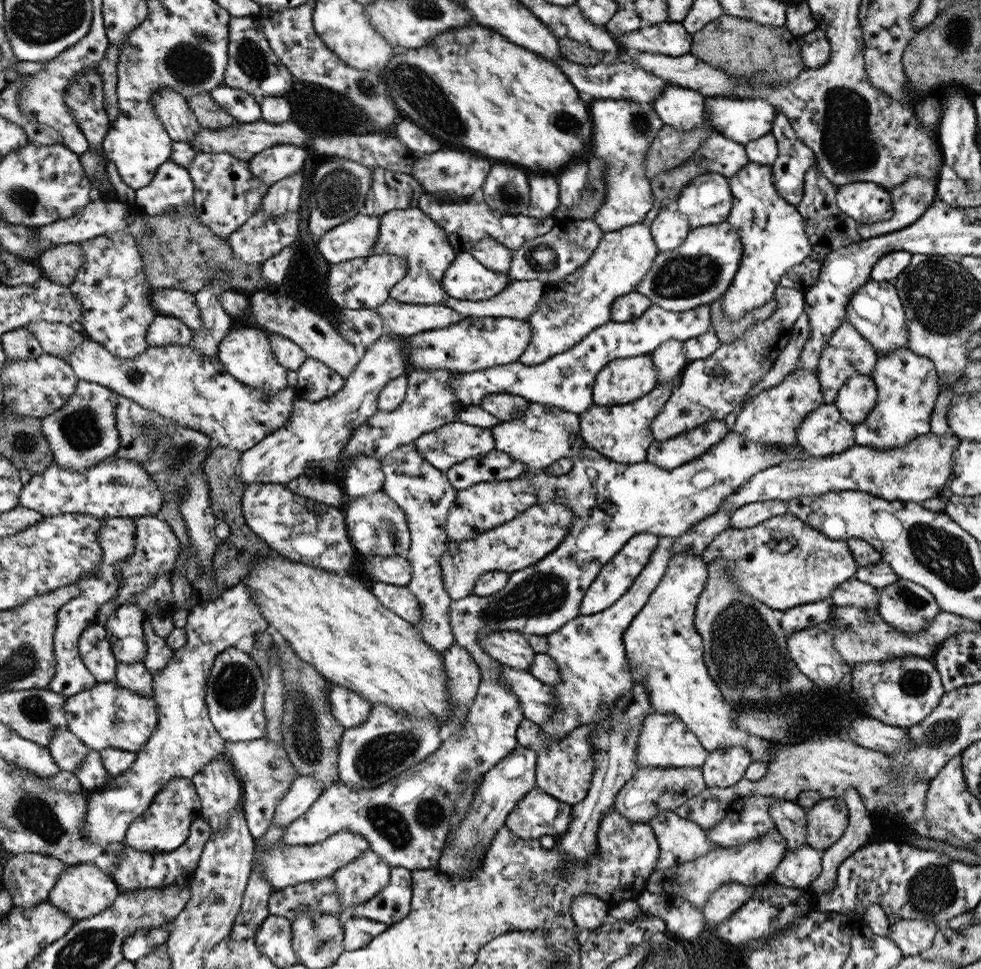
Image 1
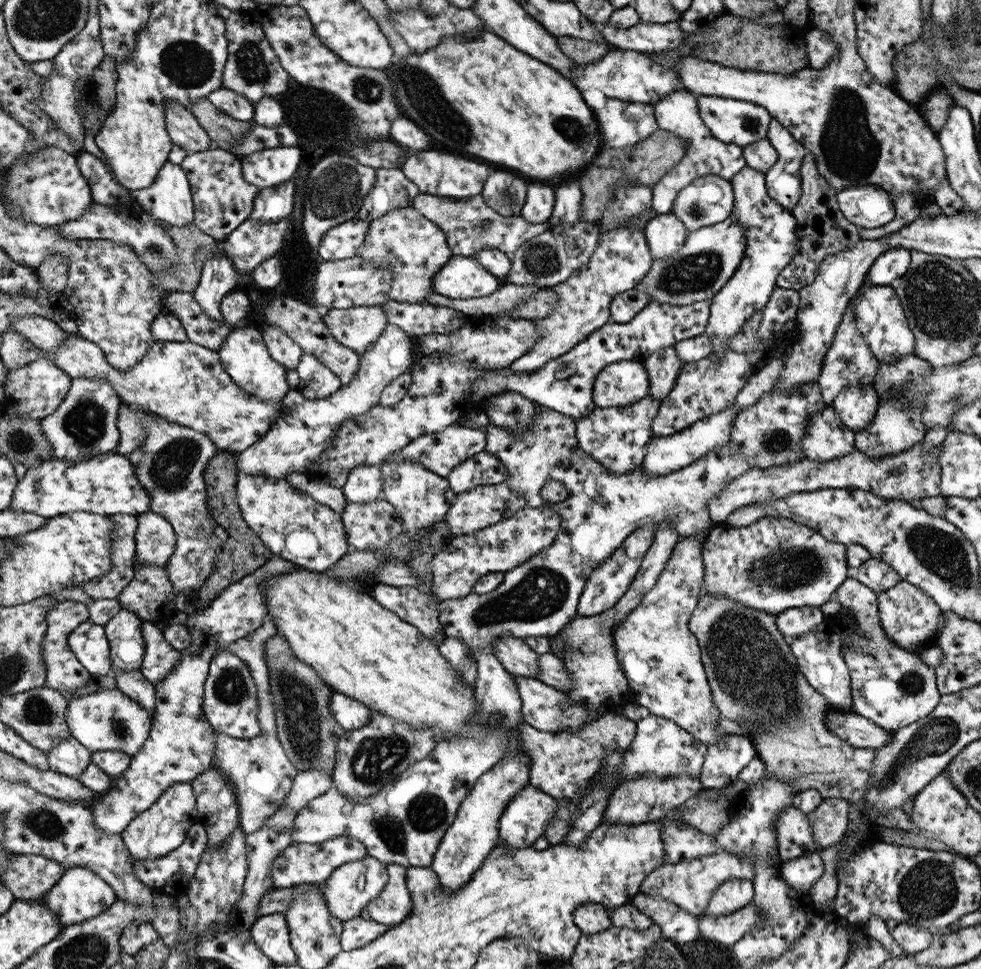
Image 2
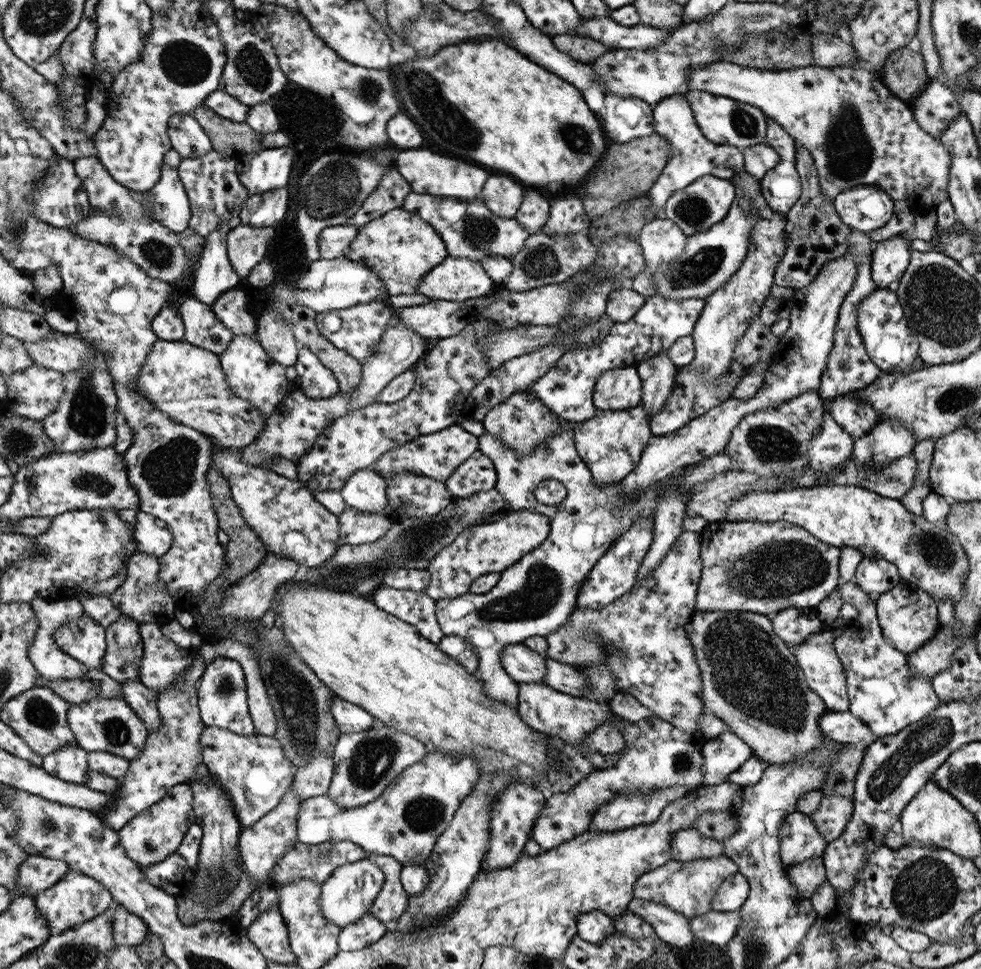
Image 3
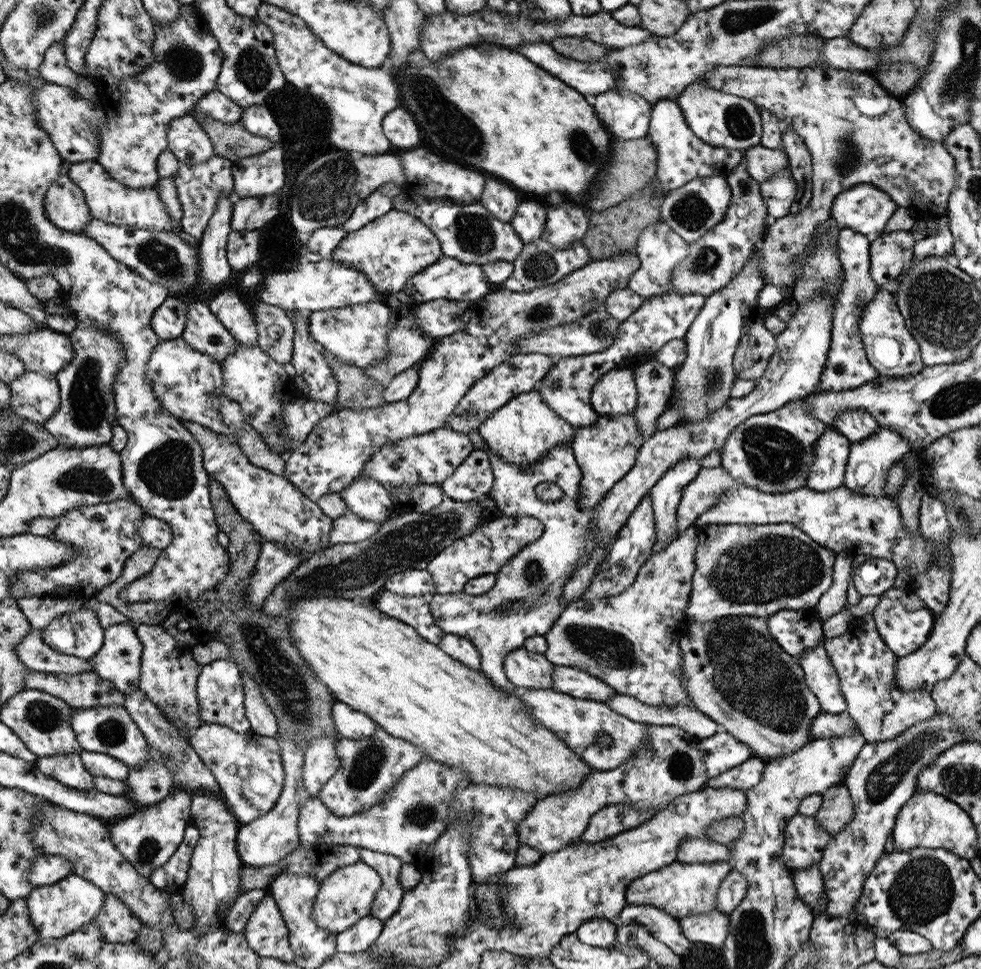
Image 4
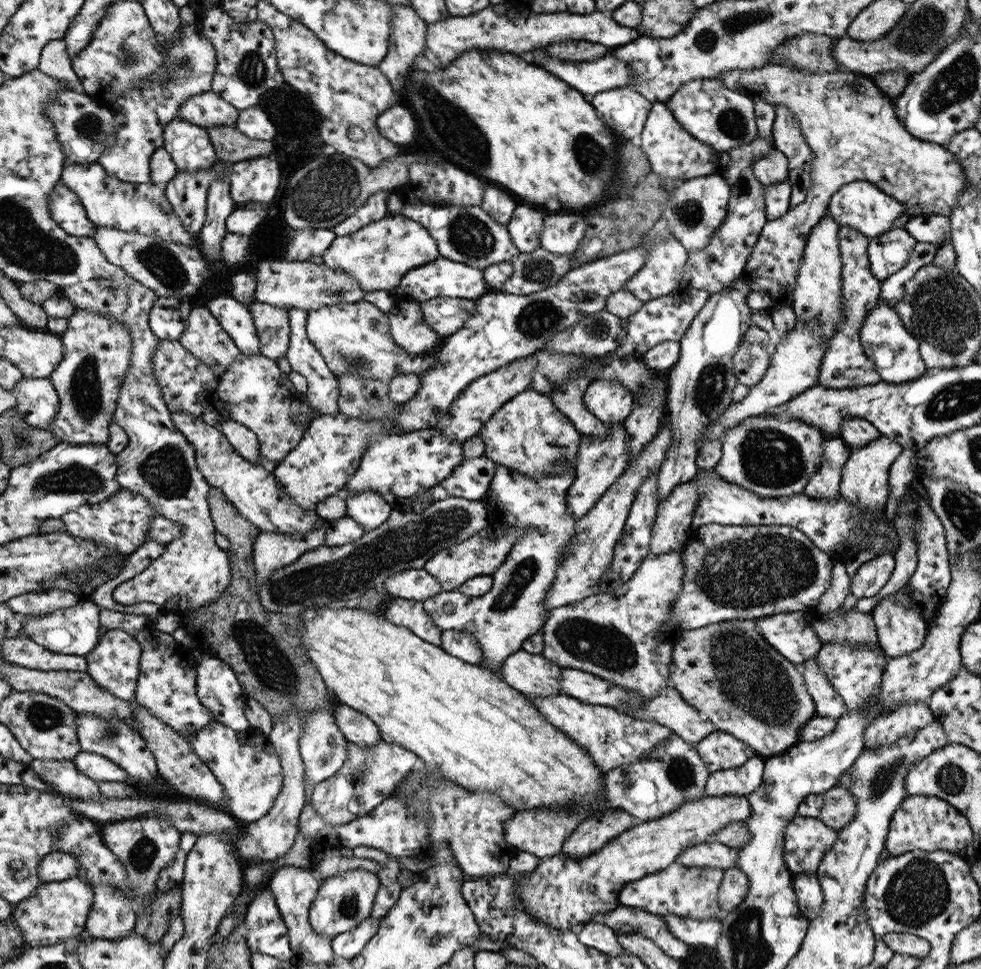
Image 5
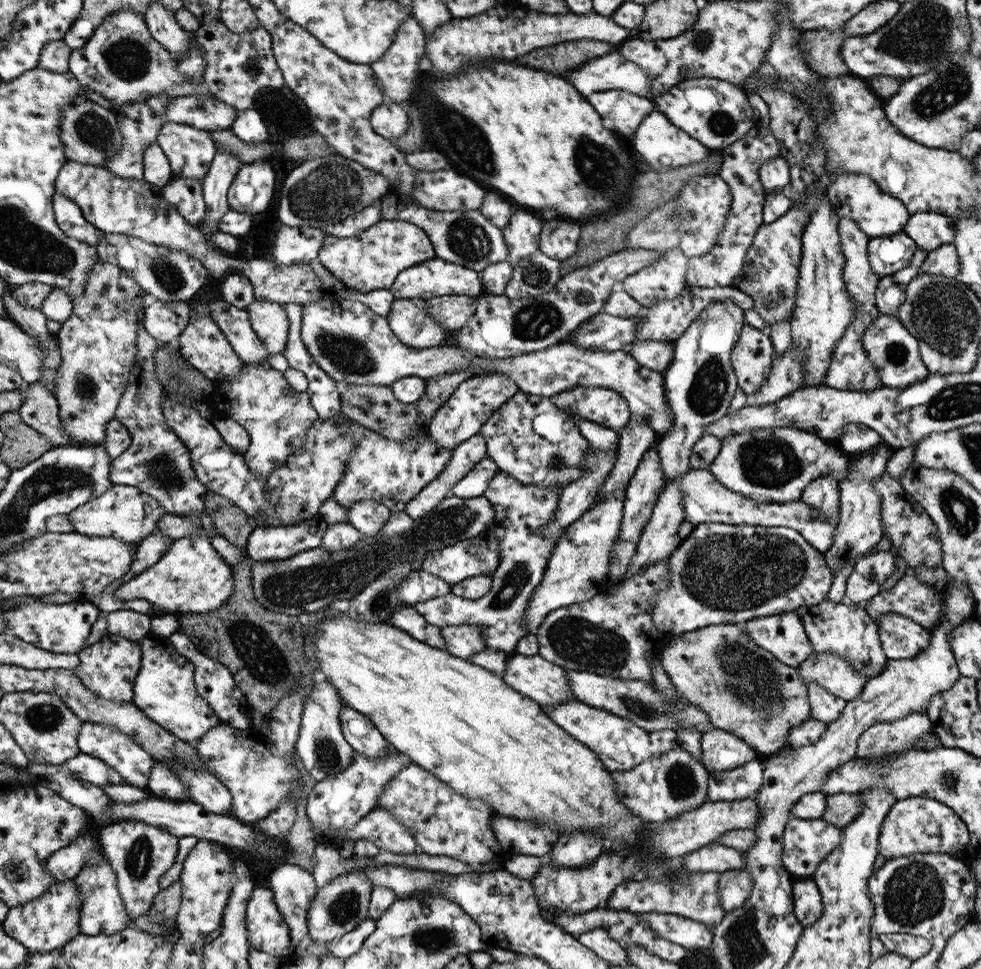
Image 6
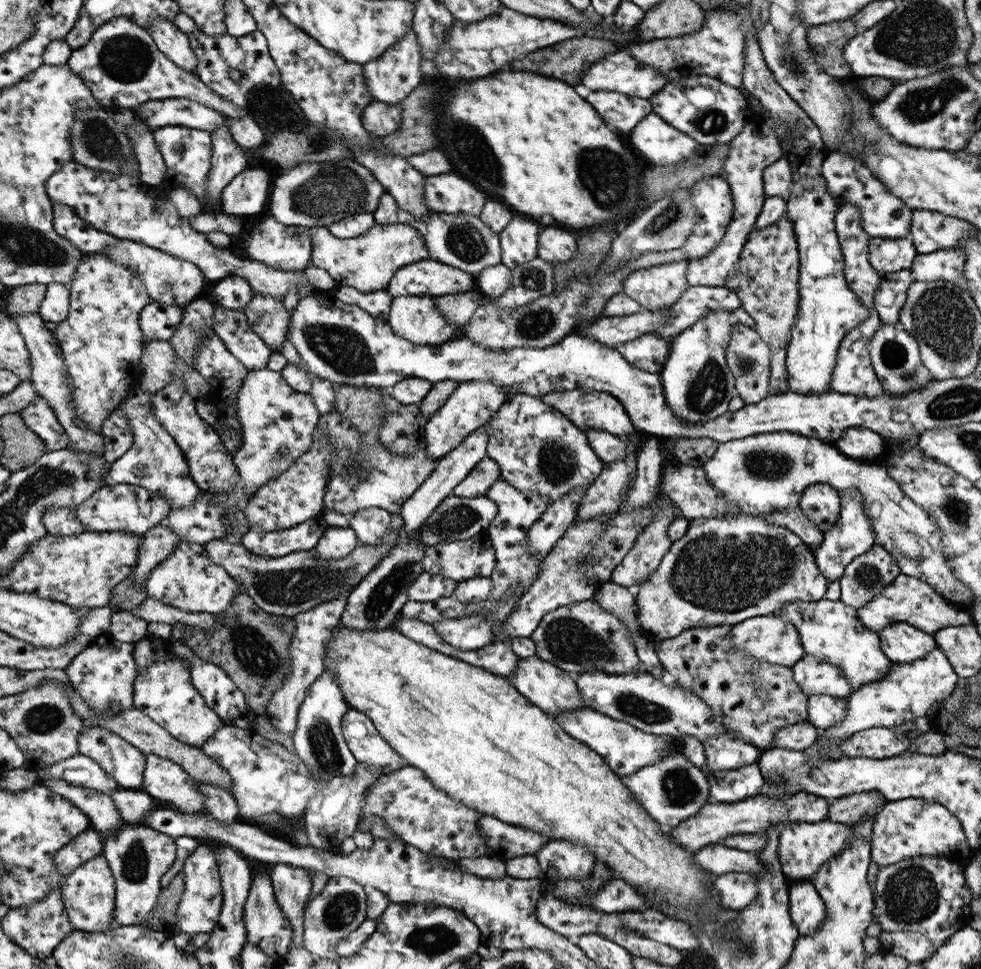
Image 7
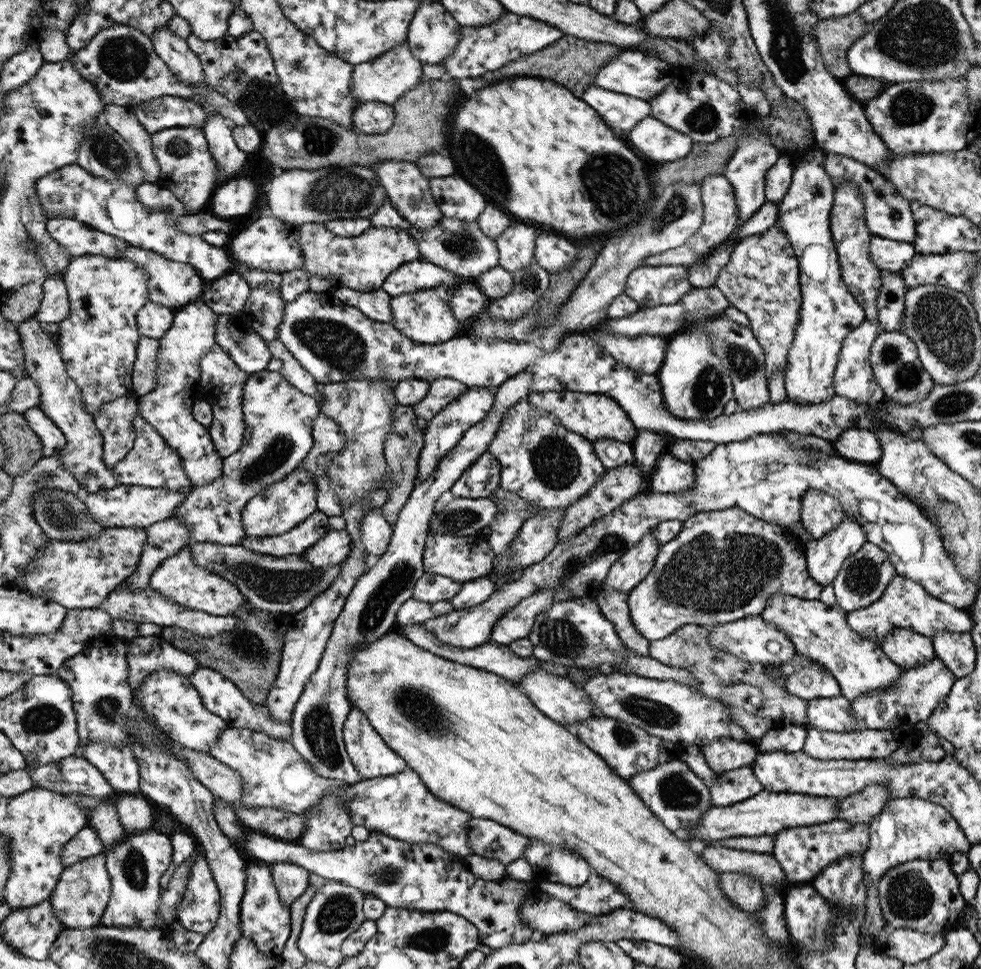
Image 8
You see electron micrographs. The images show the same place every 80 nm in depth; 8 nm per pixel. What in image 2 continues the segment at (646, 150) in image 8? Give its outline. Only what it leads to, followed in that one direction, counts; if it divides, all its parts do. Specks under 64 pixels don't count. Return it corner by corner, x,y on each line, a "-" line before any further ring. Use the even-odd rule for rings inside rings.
685,89
669,92
653,105
653,109
660,129
687,140
684,156
652,187
652,208
659,214
670,213
678,191
686,188
695,178
714,174
730,180
734,174
747,166
743,157
743,147
720,142
711,136
710,130
700,118
694,93

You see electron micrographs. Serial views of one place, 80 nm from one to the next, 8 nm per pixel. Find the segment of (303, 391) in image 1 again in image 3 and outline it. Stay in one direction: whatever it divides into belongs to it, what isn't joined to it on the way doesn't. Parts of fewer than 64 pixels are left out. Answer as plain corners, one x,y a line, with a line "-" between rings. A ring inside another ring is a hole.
299,345
299,356
294,365
298,372
298,387
306,397
326,399
340,394
340,383
333,371
309,347

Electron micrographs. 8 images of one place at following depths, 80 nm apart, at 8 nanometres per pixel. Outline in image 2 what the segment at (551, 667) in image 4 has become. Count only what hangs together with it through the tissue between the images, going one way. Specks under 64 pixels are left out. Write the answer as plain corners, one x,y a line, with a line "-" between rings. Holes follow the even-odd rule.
505,636
494,642
495,654
514,676
536,677
539,672
540,655
525,639

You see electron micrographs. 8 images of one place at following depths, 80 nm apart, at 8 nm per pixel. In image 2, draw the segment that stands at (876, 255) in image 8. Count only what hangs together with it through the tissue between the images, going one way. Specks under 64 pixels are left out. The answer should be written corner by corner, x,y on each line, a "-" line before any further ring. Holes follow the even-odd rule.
888,248
882,256
876,258
868,280
876,286
887,286
904,275
911,264
911,252
904,248

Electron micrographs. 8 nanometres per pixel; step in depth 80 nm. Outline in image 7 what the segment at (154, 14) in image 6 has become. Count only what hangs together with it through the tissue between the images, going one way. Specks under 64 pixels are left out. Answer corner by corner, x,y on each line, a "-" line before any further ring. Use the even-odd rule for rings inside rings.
155,18
147,27
153,35
158,50
164,52
174,63
182,69
197,74
200,59
193,51
189,35
185,35
168,18

